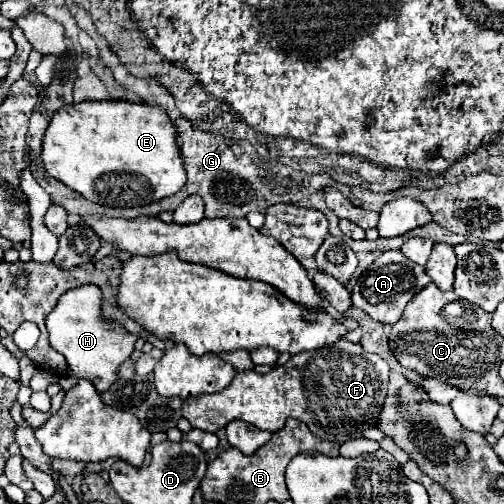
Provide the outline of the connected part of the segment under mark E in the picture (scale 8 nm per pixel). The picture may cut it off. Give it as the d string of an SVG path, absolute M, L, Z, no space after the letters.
M127 100L81 102L53 114L43 136L41 158L53 178L87 200L105 206L133 208L173 196L185 186L187 176L175 136L175 126L159 106L133 104Z

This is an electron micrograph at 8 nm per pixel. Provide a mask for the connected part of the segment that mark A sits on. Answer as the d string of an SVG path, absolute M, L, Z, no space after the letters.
M389 250L385 254L381 254L359 278L357 284L351 290L353 296L353 306L365 310L373 320L381 322L381 324L395 324L407 302L427 284L431 282L431 278L427 276L423 266L413 264L411 260L407 260L405 256L401 256L399 250Z

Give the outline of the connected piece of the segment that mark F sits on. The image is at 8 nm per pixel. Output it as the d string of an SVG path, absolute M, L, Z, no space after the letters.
M341 338L335 344L313 350L313 352L309 350L299 352L297 356L291 356L287 364L277 366L267 374L257 374L255 370L237 372L229 388L225 388L223 392L201 394L201 396L185 400L183 416L191 422L193 428L203 430L203 432L217 432L233 420L243 420L261 430L277 432L283 428L287 418L297 418L297 420L303 420L317 438L343 444L349 438L361 438L365 428L377 424L383 400L387 396L387 384L389 384L387 362L377 354L365 354L361 344L351 344L345 338Z

